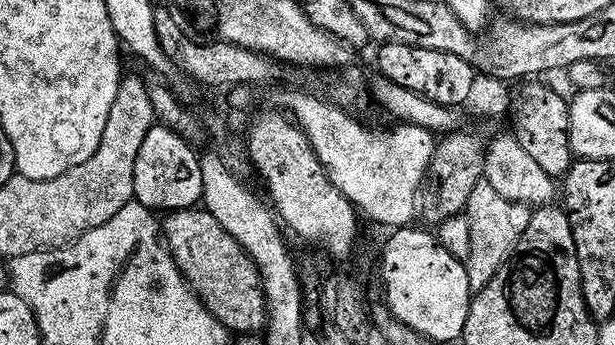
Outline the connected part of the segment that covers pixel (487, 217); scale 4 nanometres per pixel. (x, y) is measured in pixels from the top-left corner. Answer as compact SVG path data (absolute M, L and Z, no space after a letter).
M485 179L472 191L466 213L472 223L471 250L464 263L468 271L468 281L484 281L484 284L488 285L505 268L507 261L515 252L513 249L517 241L519 243L523 240L534 213L525 203L499 197Z

